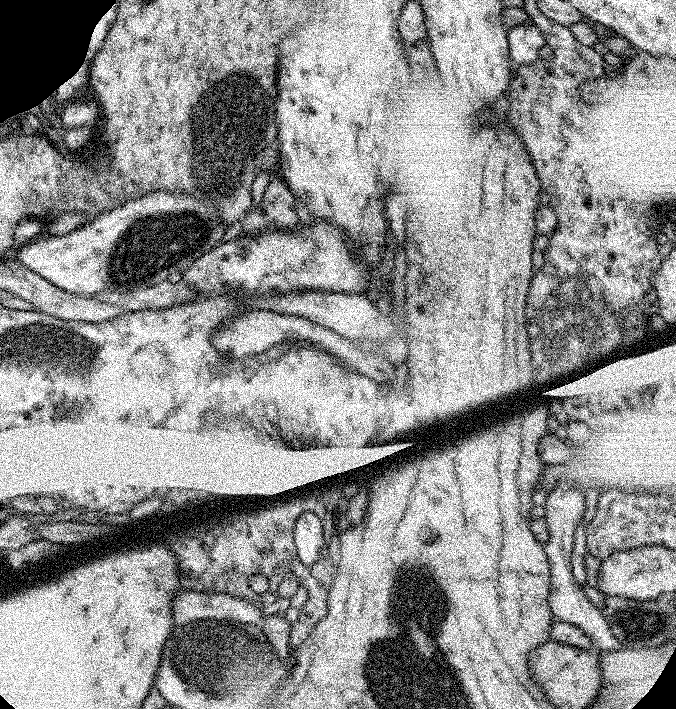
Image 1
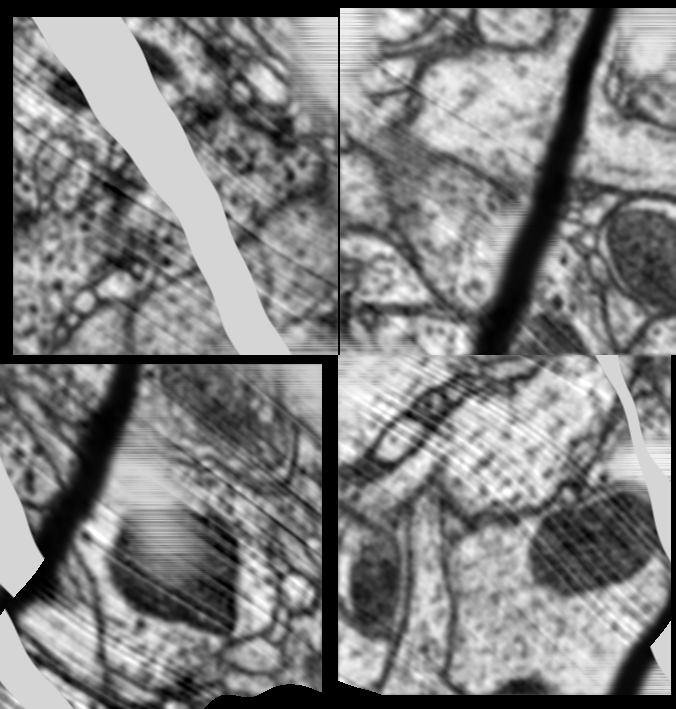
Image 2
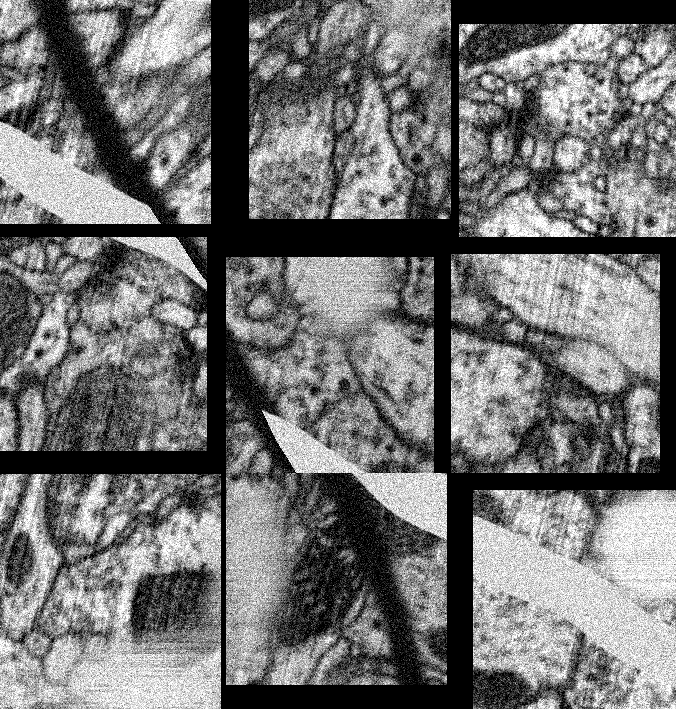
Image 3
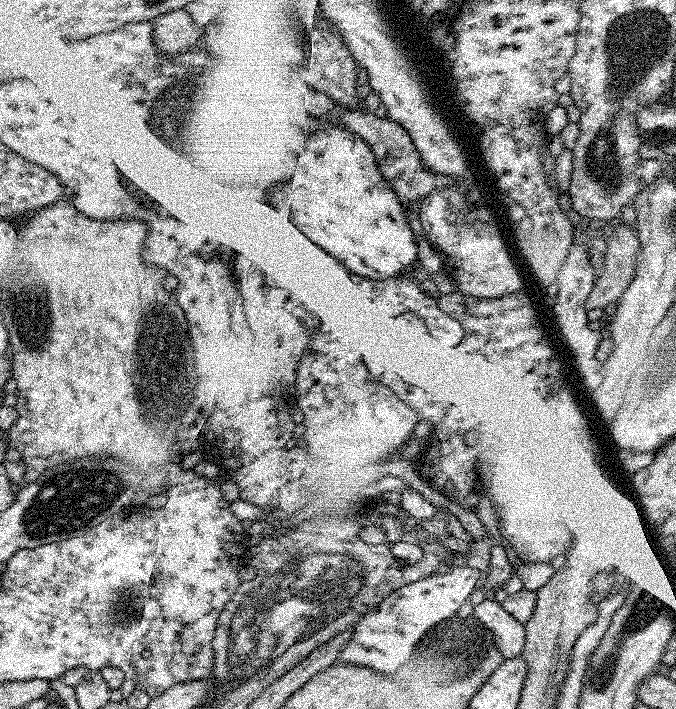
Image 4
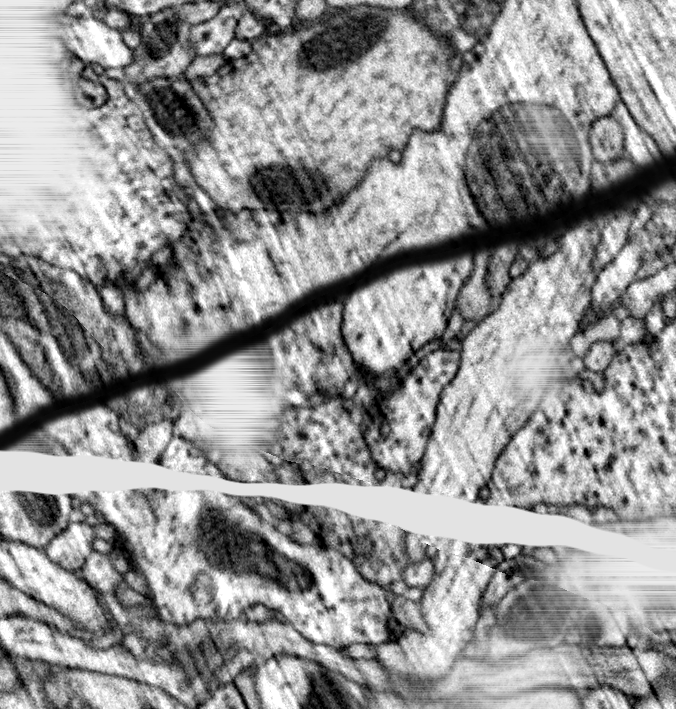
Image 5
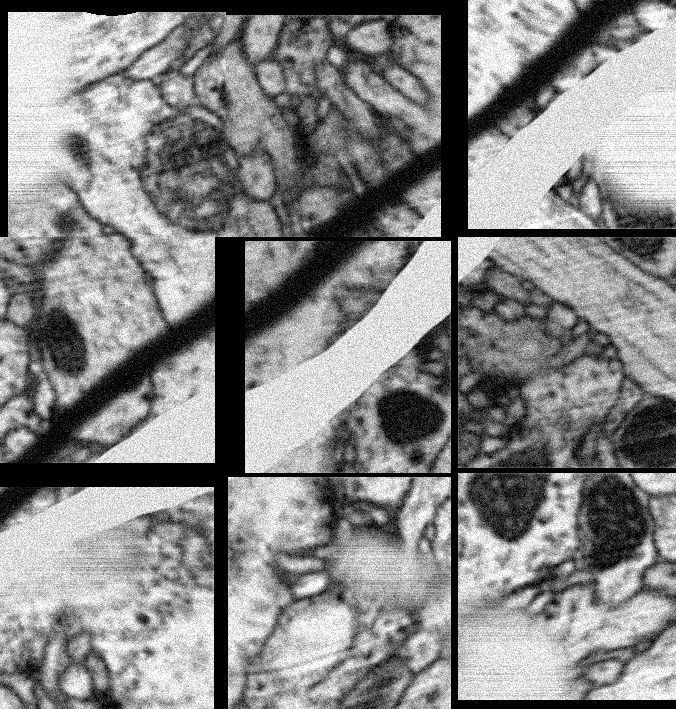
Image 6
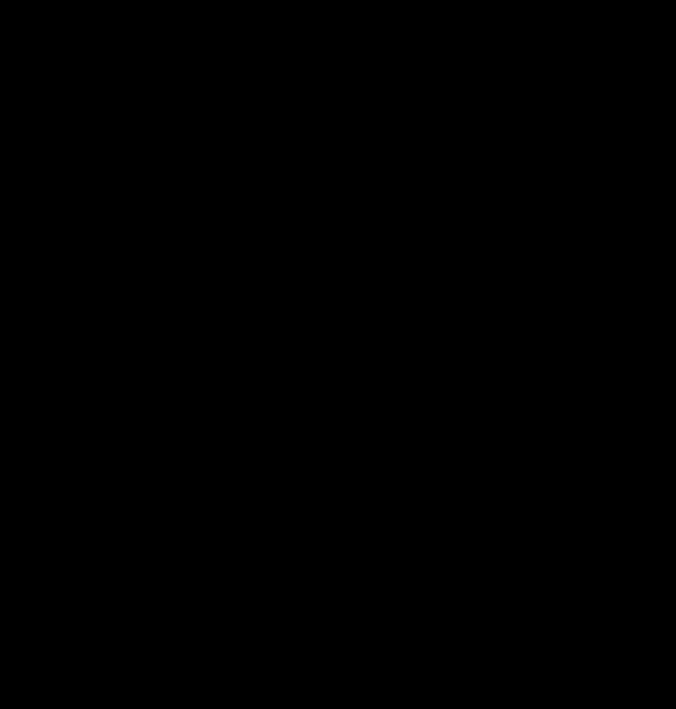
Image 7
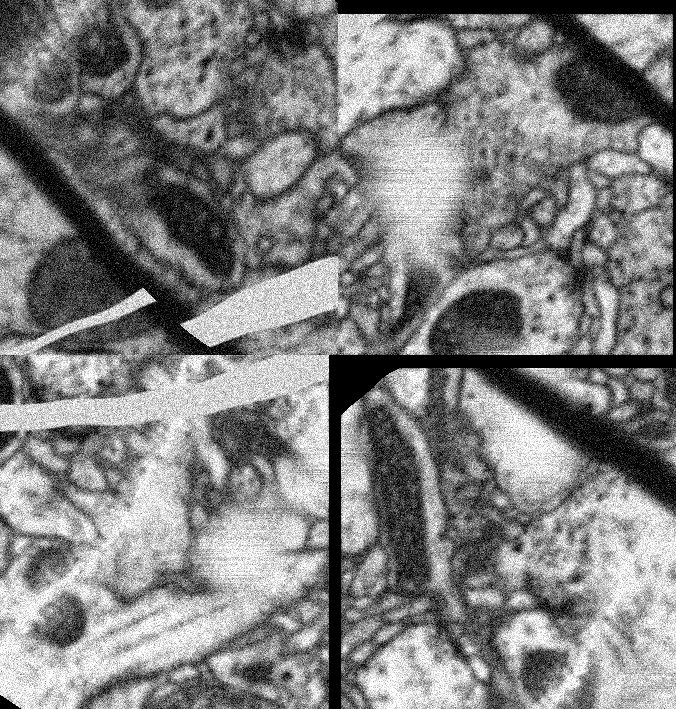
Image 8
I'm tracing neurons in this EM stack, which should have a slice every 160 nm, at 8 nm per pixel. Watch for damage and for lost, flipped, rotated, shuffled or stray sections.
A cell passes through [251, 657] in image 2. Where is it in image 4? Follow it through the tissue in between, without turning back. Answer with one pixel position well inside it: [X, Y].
[7, 697]

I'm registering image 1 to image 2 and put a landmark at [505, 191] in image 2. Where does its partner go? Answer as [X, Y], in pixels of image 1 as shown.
[415, 527]

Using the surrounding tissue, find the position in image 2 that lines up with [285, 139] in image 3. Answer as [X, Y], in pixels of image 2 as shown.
[412, 159]

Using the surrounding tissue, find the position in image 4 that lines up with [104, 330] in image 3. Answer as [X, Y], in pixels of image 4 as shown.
[419, 556]

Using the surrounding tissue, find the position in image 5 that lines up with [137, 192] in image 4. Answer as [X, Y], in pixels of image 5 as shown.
[489, 128]

